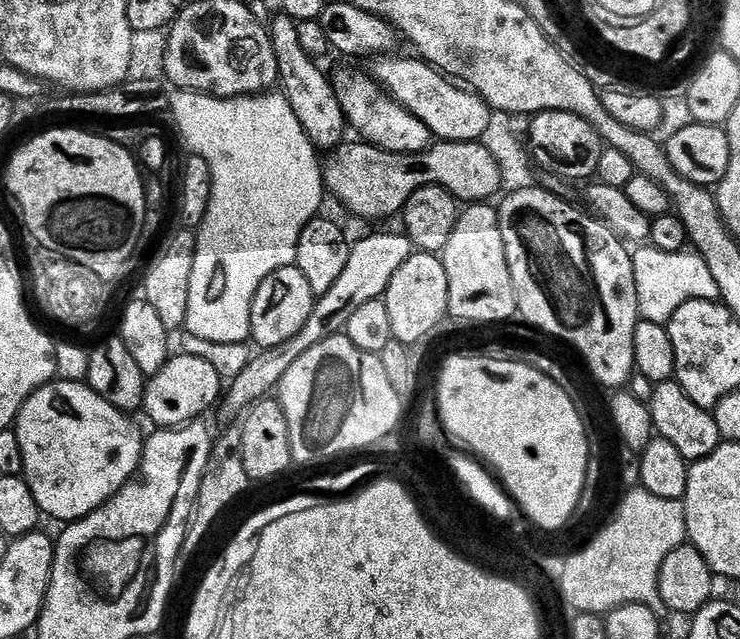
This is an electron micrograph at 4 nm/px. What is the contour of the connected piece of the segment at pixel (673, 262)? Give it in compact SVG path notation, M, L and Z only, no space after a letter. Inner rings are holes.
M651 246L645 248L645 252L637 251L632 257L638 282L638 302L643 319L667 322L672 319L678 306L691 300L713 299L717 285L712 279L712 271L703 255L695 251L692 253L692 250L667 252Z

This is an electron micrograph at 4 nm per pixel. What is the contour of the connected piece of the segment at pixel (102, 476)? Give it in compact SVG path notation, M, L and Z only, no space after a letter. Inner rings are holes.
M53 379L51 384L44 384L22 406L20 415L16 417L14 430L22 442L22 452L24 454L23 475L32 486L34 494L41 513L45 517L53 516L56 520L63 522L75 522L81 520L84 516L90 515L91 512L97 512L102 505L107 504L113 496L116 496L124 489L125 484L140 471L140 461L144 458L144 444L146 441L145 433L140 433L136 429L136 424L131 420L133 418L127 411L119 408L112 402L105 393L98 392L91 385L83 380L61 380Z

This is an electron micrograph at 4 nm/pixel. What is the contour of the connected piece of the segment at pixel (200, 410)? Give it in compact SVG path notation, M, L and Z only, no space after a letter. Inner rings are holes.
M173 355L166 366L162 366L162 370L158 370L158 374L147 381L144 391L143 411L148 411L149 418L160 428L179 428L181 424L191 424L201 419L207 408L215 404L217 407L222 396L222 372L207 356L179 355Z

